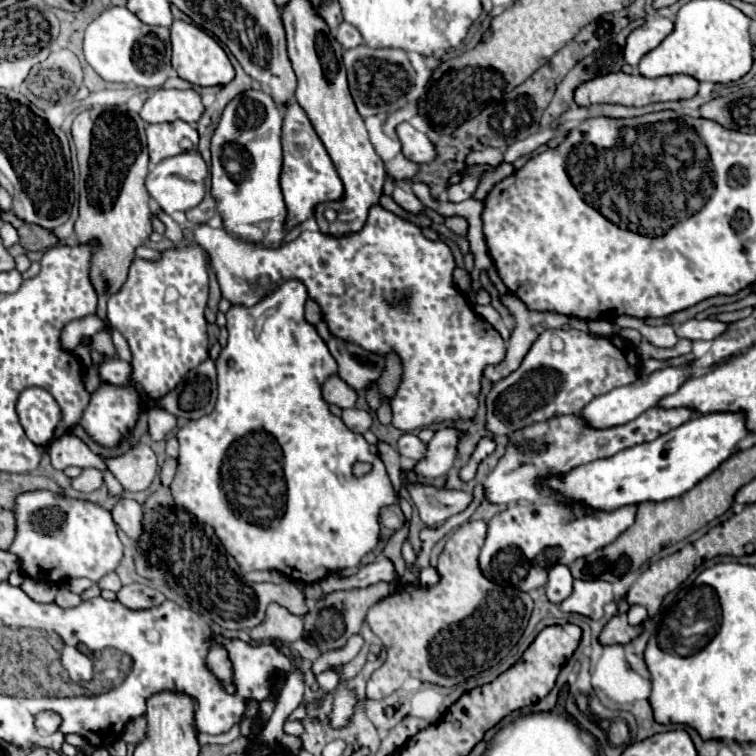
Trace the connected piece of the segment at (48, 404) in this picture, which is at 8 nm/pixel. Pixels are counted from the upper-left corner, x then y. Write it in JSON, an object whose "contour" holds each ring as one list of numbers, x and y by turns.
{"contour":[[30,387,20,393,16,413,30,441,38,445,50,443,52,433,60,421,60,407,46,389]]}

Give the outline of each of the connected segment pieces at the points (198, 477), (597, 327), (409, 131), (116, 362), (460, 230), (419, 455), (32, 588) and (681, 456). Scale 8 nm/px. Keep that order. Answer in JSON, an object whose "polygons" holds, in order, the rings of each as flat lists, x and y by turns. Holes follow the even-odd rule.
{"polygons":[[[288,279,282,281,272,293,268,293,268,297,264,297,262,301,258,301,252,307,244,307,244,305,232,305,226,313,226,329,228,329,228,345,220,351,220,357,216,359,216,367,218,367,218,399,214,405,214,411,204,415,198,421,188,421,182,429,178,429,178,441,180,441,180,457,178,457,178,471,176,477,170,485,170,491,176,499,176,505,190,511,196,519,212,525,216,529,216,535,220,537,222,545,228,549,228,553,232,553,232,557,236,557,236,561,240,563,240,567,244,571,256,571,256,569,274,569,284,573,286,577,290,577,290,581,298,581,298,583,316,583,322,575,328,575,330,571,340,571,346,567,356,567,360,563,360,559,370,553,376,545,378,545,378,535,380,535,380,525,378,525,378,513,384,505,390,505,396,501,396,493,394,487,388,479,386,467,382,463,382,459,378,455,372,455,368,451,368,443,362,435,352,433,340,417,332,415,328,409,328,403,322,395,322,385,330,375,338,373,338,363,332,357,326,341,318,335,316,327,312,323,306,321,304,317,304,303,308,299,308,291,306,285,298,279],[234,359,234,367,228,369,226,361],[354,463,370,463,372,471,356,477,352,473]],[[590,321,588,329,590,329,590,333,600,333,604,337,610,337,610,335,618,333,618,329,610,321]],[[400,123,396,127,396,135,402,143,402,153,406,159,414,161,414,163,430,163,436,155,434,145,430,143,430,139,416,131,410,123]],[[110,359,106,361,102,367,98,367,100,371,100,377,106,381,106,383,112,383,112,385,122,385,122,387,128,387,132,383,132,365,128,361,122,361,122,359]],[[450,217,450,219,446,219,446,227,452,231,452,233,456,233,456,235,466,235,466,231,468,231,468,223,466,223,466,219,462,219,462,217]],[[404,433,398,441,400,455,408,457,412,461,422,461,426,457,426,449,428,449,428,445,424,441,420,441,414,433]],[[26,577,24,583,20,585,34,601,40,601,40,603,48,603,48,601,54,601,56,593,58,593,58,585,54,583,46,583,46,581,38,581,38,579,32,579,32,577]],[[710,413,696,415,684,425,668,431,656,441,628,447,612,457,598,459,564,475,550,475,540,483,562,499,568,507,590,507,594,511,616,511,624,505,638,505,644,501,666,501,684,495,698,481,710,475,722,461,726,461,740,439,748,435,742,413]]]}

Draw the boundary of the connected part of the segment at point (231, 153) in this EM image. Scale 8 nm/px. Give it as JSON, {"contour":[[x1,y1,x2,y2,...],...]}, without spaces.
{"contour":[[246,91,234,97,212,135,212,197,224,229,246,243,284,243,288,207,280,189,282,115,264,91]]}

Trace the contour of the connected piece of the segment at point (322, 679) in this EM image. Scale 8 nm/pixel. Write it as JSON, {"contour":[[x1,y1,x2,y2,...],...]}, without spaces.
{"contour":[[324,671,318,675,318,683,324,691,332,691,338,685,338,681,340,681,340,673,336,671]]}

